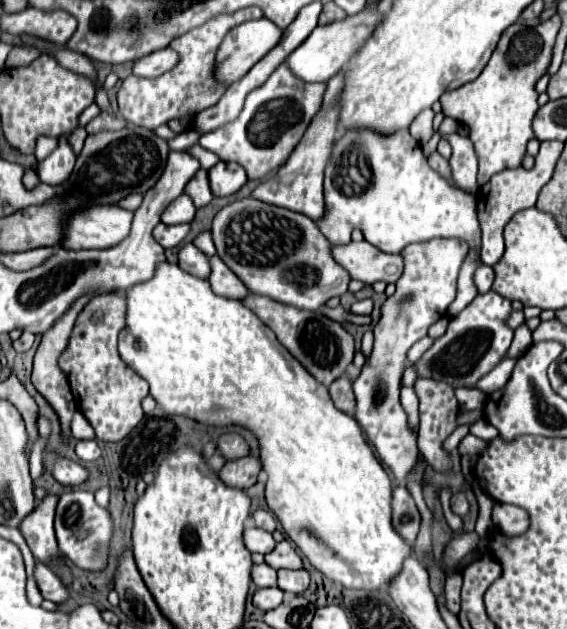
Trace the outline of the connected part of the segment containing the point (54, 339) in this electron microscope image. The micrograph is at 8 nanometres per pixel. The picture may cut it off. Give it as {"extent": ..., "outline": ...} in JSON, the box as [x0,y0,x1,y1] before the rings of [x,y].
{"extent":[32,298,90,436],"outline":[[[80,298],[80,302],[76,302],[76,306],[72,310],[68,310],[68,314],[64,314],[64,318],[60,318],[60,322],[56,322],[56,326],[52,326],[52,330],[48,330],[48,334],[42,336],[42,342],[36,350],[34,356],[34,372],[32,372],[32,382],[36,386],[36,390],[52,404],[52,408],[58,412],[60,422],[62,422],[62,430],[64,436],[70,436],[70,420],[72,420],[72,412],[76,408],[76,402],[72,398],[72,392],[68,390],[68,380],[64,378],[64,374],[60,374],[60,368],[56,366],[56,358],[60,356],[60,350],[64,350],[64,346],[68,344],[68,334],[74,326],[76,314],[82,310],[82,306],[88,302],[90,298]]]}

